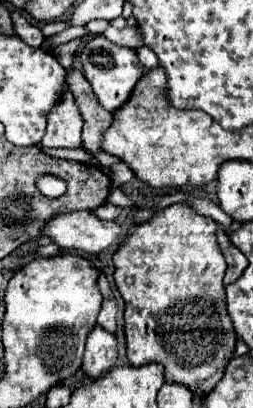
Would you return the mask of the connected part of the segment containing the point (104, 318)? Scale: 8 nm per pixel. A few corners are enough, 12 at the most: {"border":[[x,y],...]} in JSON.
{"border":[[104,300],[98,326],[116,334],[116,304]]}

